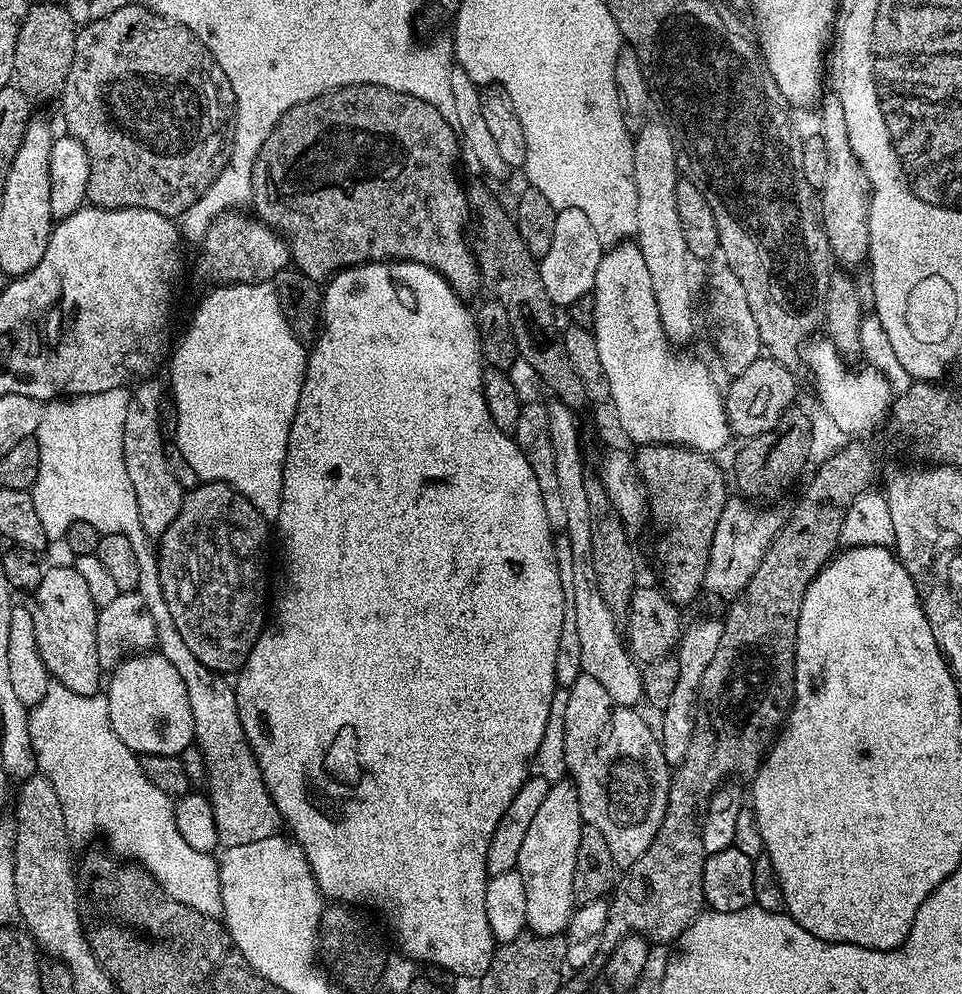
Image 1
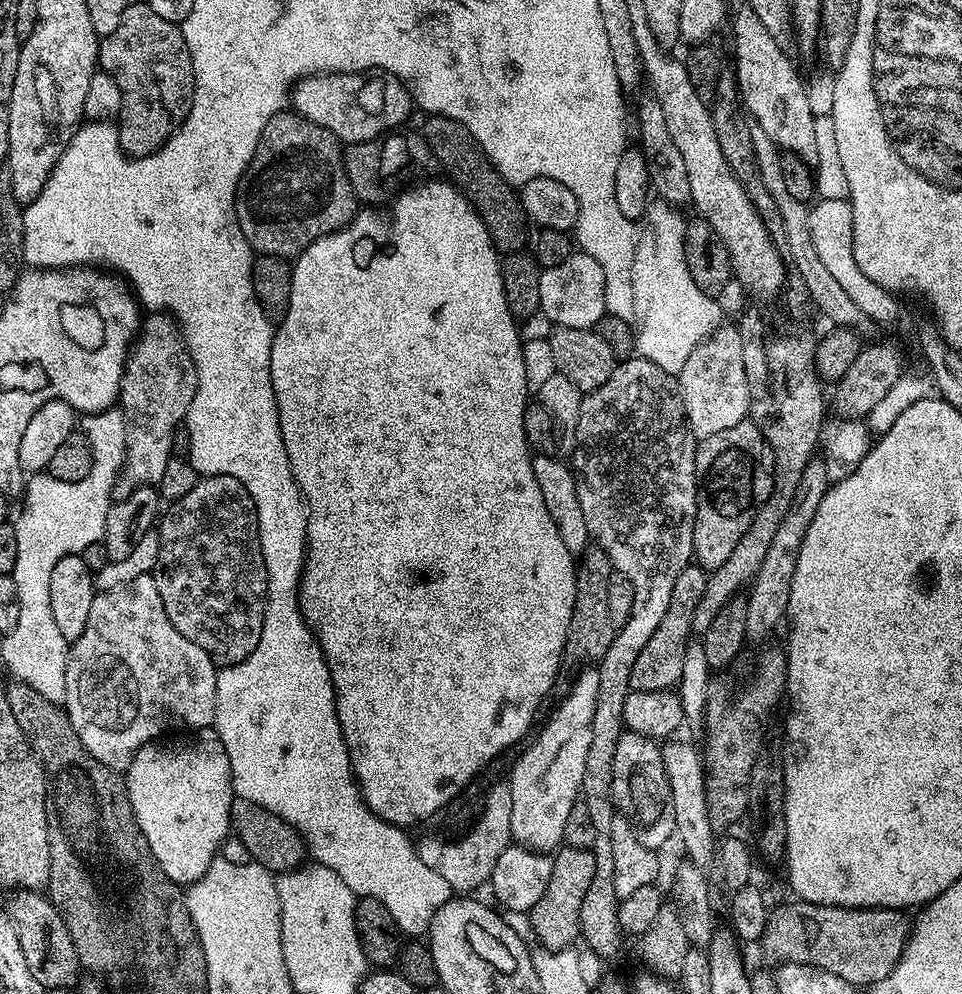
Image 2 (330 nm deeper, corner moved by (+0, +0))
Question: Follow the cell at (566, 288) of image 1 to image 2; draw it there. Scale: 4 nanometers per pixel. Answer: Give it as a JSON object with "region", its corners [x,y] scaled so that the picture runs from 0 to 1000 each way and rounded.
{"region":[[[602,252],[596,253],[588,264],[580,264],[580,268],[564,271],[561,276],[561,314],[571,322],[571,327],[580,330],[614,330],[619,331],[622,323],[630,317],[630,276],[626,276],[626,268],[622,268],[620,261],[613,256]]]}

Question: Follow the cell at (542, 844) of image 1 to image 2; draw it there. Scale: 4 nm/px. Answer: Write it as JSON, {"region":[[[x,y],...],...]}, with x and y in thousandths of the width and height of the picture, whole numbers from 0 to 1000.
{"region":[[[608,671],[594,685],[590,699],[581,705],[582,709],[574,716],[574,721],[565,728],[565,733],[557,740],[557,745],[542,759],[532,773],[532,782],[526,785],[530,795],[530,835],[533,846],[554,857],[574,859],[586,849],[588,823],[593,811],[604,804],[605,775],[609,772],[609,755],[613,751],[613,734],[617,726],[617,714],[622,710],[622,678],[620,672]]]}

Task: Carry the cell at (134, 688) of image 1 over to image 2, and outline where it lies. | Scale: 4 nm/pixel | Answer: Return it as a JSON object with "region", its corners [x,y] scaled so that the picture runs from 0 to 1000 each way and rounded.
{"region":[[[210,732],[203,737],[201,744],[192,748],[170,748],[159,746],[150,748],[139,759],[131,778],[133,802],[141,820],[143,831],[164,867],[164,871],[188,891],[206,887],[220,866],[226,864],[229,851],[239,841],[241,828],[241,776],[239,763],[235,763],[235,751],[220,732]]]}

